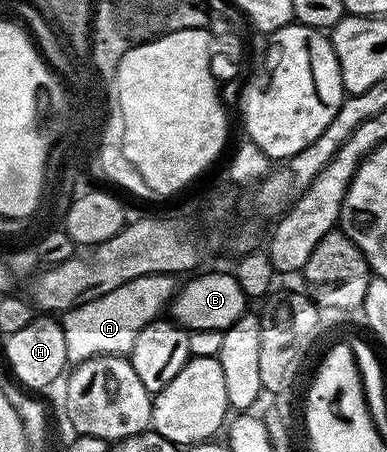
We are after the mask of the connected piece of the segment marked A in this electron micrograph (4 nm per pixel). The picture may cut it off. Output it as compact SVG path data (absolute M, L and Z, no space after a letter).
M172 274L163 276L143 276L134 278L118 290L110 290L110 294L102 294L102 298L94 298L85 304L77 304L69 312L63 313L62 323L66 334L66 354L73 365L81 364L83 360L89 360L95 356L124 356L131 353L134 346L134 338L138 338L138 330L152 323L165 311L166 305L178 291L177 277Z

